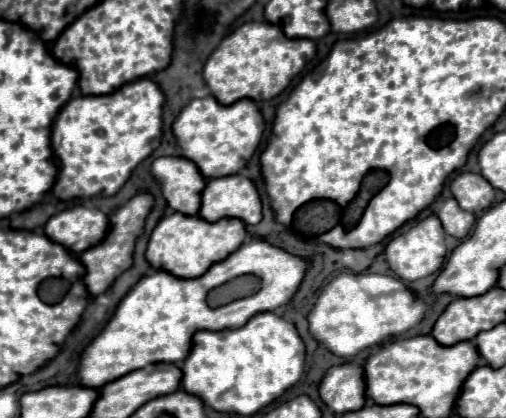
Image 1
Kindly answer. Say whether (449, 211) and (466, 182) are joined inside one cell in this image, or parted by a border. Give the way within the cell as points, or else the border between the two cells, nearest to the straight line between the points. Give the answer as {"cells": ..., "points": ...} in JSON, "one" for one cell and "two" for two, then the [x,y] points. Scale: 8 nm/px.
{"cells":"two","points":[[453,197],[458,201],[460,208],[463,208],[468,212],[473,212],[475,215],[478,216]]}

